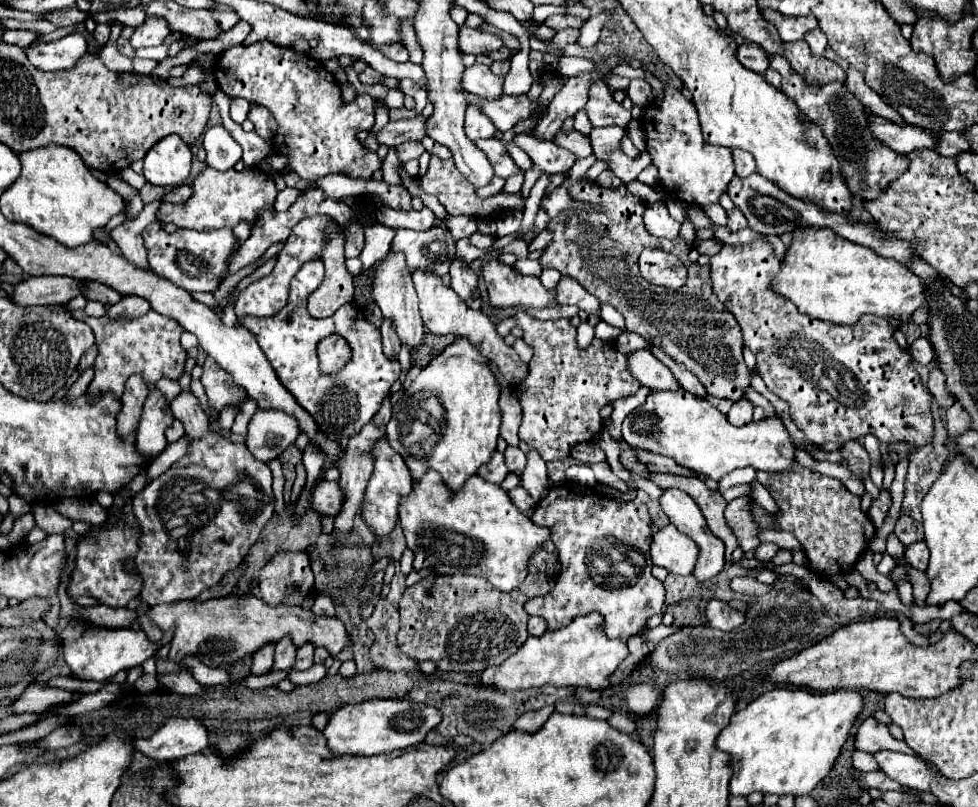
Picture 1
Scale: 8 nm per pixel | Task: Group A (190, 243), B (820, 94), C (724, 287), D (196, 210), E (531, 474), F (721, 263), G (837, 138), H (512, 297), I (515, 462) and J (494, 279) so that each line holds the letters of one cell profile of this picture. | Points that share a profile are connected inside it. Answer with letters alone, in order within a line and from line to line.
A
B G
C F
D
E
H J
I

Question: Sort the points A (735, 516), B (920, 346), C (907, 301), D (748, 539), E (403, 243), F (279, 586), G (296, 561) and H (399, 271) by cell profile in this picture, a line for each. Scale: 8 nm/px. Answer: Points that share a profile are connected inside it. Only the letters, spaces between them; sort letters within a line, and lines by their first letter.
A D
B
C
E
F G
H

